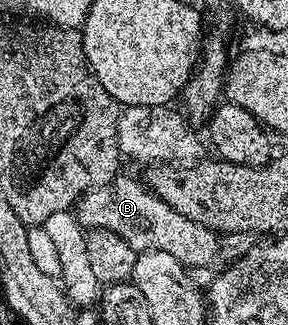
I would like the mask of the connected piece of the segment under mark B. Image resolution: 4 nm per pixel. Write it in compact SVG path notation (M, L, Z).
M118 178L102 188L86 192L75 205L77 219L86 229L105 228L119 234L119 238L138 250L163 250L163 254L171 254L171 258L184 264L186 269L207 267L217 256L218 233L183 218L179 210L171 210L167 202L160 200L140 179L137 180Z

